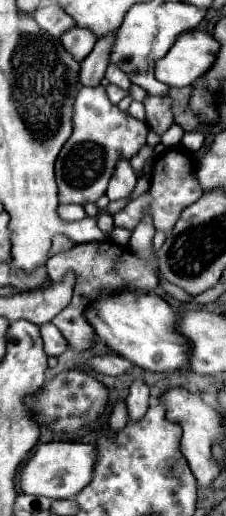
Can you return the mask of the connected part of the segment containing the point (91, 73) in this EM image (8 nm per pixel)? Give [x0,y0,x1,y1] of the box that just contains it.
[79,35,115,87]

